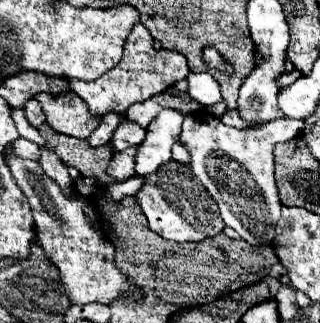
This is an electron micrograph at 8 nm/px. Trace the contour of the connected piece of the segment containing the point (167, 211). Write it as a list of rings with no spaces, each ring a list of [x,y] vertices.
[[[174,160],[160,166],[156,174],[144,176],[142,188],[134,196],[140,204],[144,216],[148,218],[150,230],[158,236],[174,242],[202,242],[224,230],[220,210],[216,200],[208,194],[202,182],[192,174],[190,166],[178,164]]]

